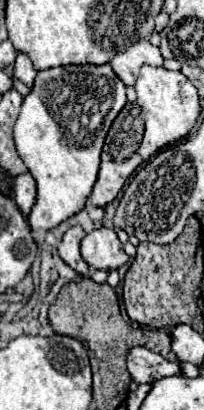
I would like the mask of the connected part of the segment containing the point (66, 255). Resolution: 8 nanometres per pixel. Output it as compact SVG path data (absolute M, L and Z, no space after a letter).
M70 227L66 233L64 233L64 239L62 243L58 245L58 251L60 251L60 257L66 265L70 265L76 273L80 273L82 277L88 277L88 263L82 259L80 255L80 241L86 233L82 231L82 227Z

